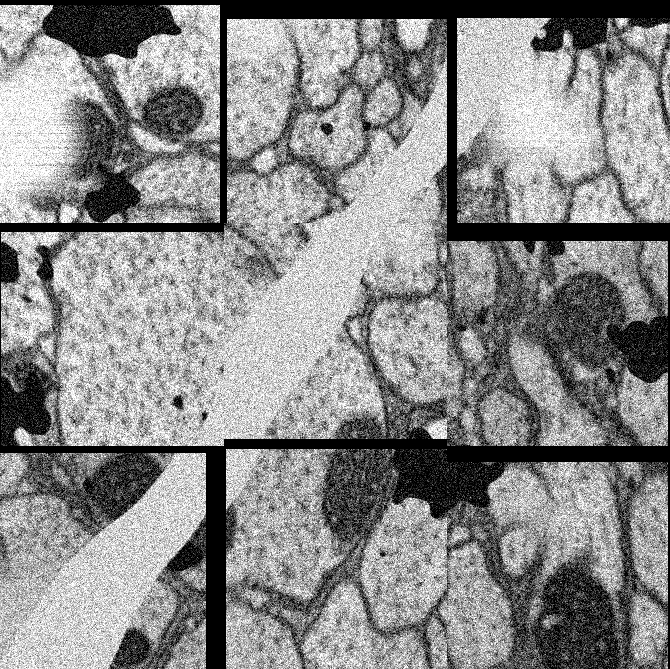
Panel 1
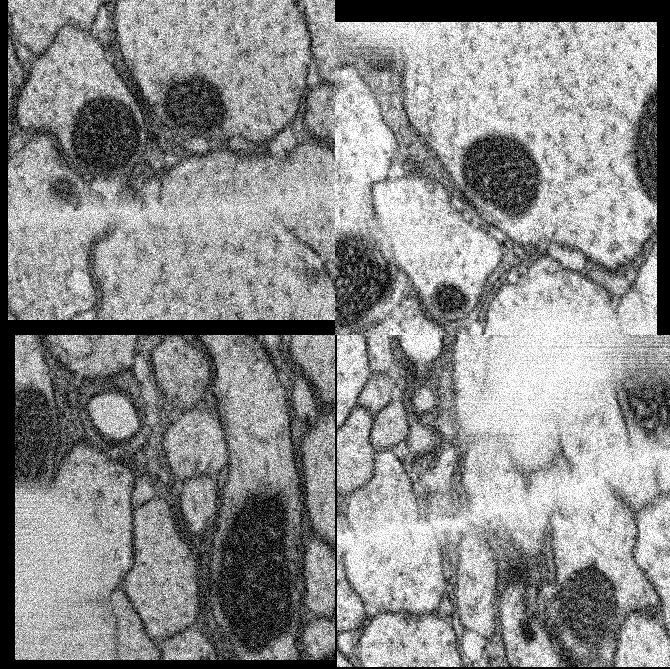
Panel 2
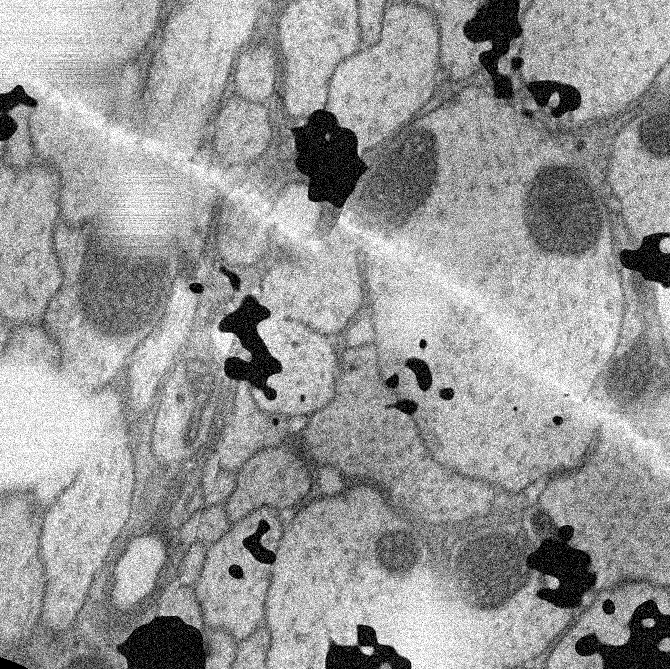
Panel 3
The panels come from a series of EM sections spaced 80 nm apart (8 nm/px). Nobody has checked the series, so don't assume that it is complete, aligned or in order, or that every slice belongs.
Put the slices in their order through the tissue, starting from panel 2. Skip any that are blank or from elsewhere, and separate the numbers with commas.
2, 1, 3

